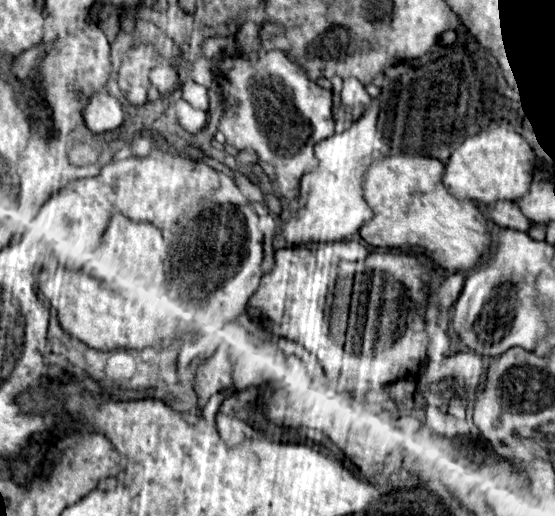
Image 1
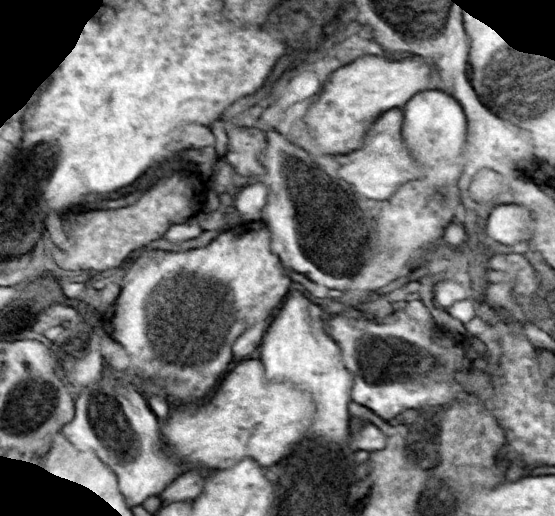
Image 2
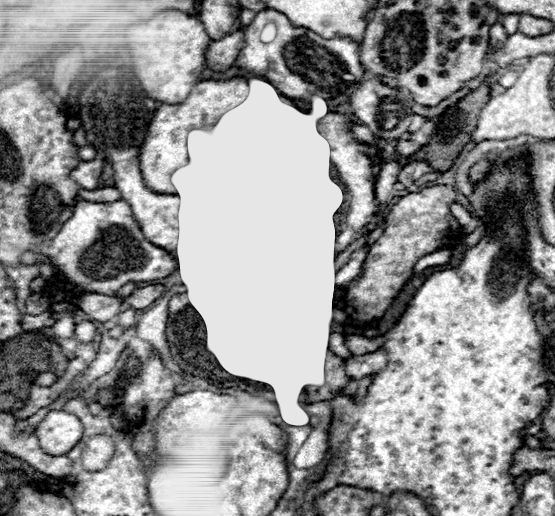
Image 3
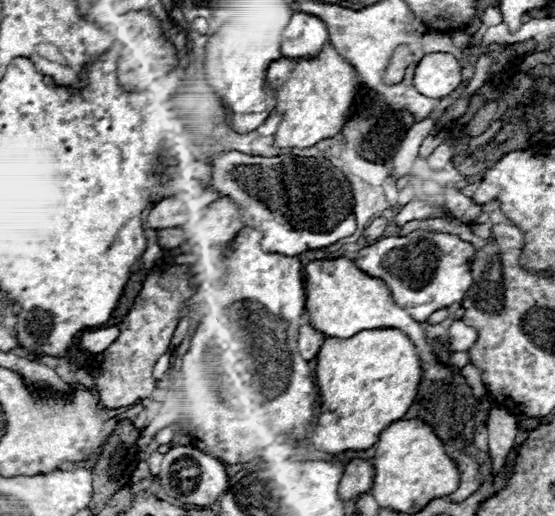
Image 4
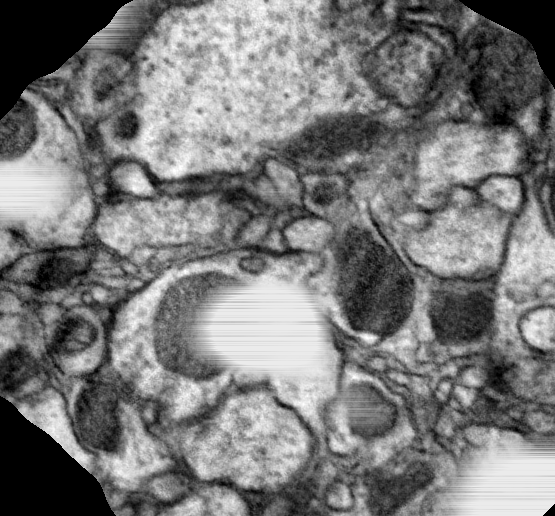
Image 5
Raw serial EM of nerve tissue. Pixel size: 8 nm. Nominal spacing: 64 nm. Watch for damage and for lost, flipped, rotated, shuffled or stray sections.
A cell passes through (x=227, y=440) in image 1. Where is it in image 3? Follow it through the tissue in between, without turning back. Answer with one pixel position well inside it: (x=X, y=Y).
(x=357, y=368)

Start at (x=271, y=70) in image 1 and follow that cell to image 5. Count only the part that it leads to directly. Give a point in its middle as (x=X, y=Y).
(x=366, y=417)

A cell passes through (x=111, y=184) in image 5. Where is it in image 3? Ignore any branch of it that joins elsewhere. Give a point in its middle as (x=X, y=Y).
(x=440, y=258)

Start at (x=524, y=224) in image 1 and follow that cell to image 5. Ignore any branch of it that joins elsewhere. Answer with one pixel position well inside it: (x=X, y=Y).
(x=170, y=487)

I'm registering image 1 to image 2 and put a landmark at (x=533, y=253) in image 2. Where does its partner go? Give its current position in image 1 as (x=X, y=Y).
(x=109, y=73)

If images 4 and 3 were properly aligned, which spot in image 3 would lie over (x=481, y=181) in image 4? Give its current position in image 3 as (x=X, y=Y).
(x=34, y=320)

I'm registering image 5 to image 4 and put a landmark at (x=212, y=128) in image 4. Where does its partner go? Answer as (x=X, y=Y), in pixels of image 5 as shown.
(x=374, y=172)

